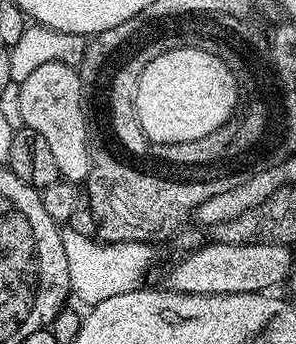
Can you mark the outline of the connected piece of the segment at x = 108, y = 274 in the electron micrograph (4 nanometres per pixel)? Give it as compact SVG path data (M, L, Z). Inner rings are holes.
M64 227L61 231L61 242L65 246L65 262L69 262L69 282L71 292L79 300L84 300L84 305L90 306L97 302L105 302L105 298L113 298L116 294L131 292L134 288L144 283L143 275L151 268L151 259L154 258L154 247L151 244L128 245L121 241L119 243L104 243L92 237L85 237L77 231Z

